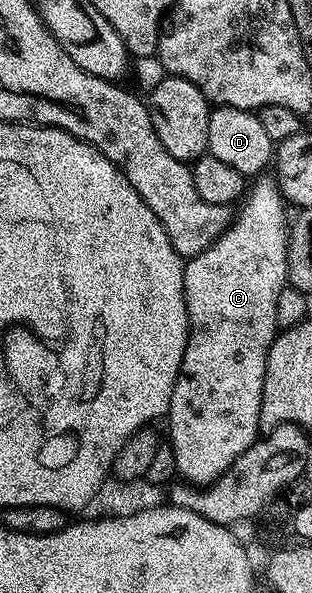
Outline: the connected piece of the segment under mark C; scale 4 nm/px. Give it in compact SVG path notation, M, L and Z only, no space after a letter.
M254 207L254 211L258 211L258 215L250 215L246 223L227 226L211 247L193 256L184 267L190 336L184 349L182 373L172 389L168 443L176 453L178 475L195 485L209 485L220 478L236 457L260 438L258 422L264 393L266 350L280 330L276 321L276 301L287 286L282 259L274 259L274 251L282 251L282 231L286 227L274 227L274 223L278 223L278 211L270 211L270 215L262 215L266 207Z

